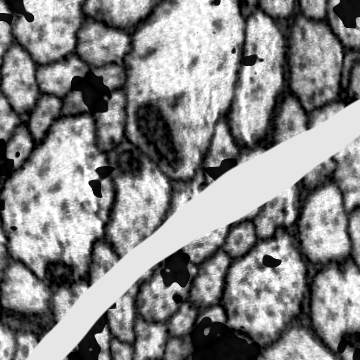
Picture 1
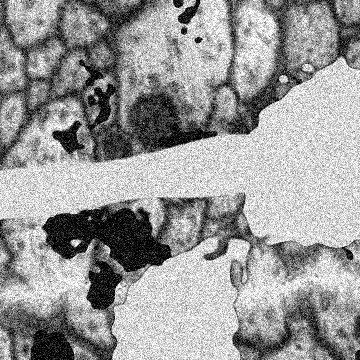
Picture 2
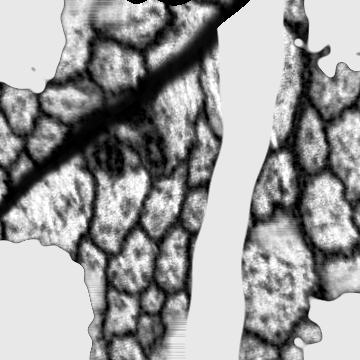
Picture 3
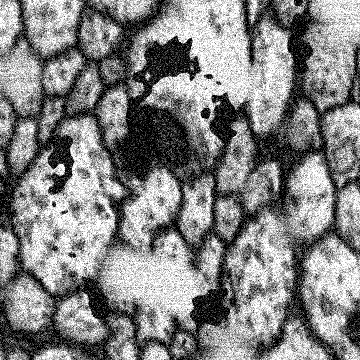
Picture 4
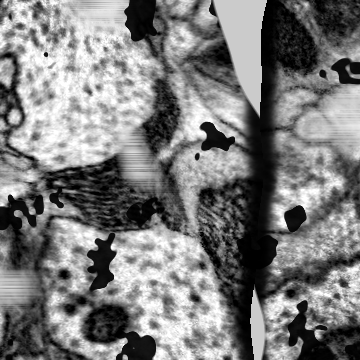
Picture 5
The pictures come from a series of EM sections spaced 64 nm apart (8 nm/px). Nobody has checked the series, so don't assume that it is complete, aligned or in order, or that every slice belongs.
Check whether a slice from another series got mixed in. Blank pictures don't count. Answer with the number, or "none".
5

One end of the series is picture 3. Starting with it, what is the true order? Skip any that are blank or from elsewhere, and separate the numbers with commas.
3, 1, 4, 2

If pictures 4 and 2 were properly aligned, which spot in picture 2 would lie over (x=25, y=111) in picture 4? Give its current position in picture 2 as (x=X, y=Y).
(x=12, y=92)

